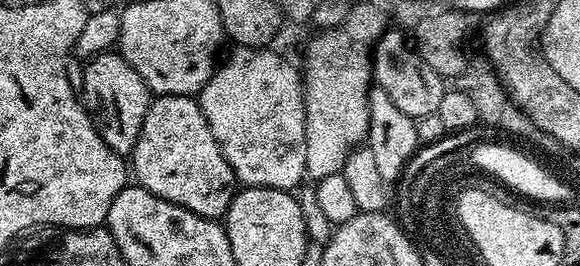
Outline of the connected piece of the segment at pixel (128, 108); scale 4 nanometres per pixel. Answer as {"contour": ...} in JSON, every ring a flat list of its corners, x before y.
{"contour":[[119,53,94,55,83,64,82,71,84,76,82,95,87,106,93,112,101,111,105,121,116,123,117,129,120,130,103,132,106,145,110,145,114,153,125,157,131,156,138,133,142,129,142,121,146,121,148,107,153,101,148,87,142,81,142,77,138,77,136,70]]}

